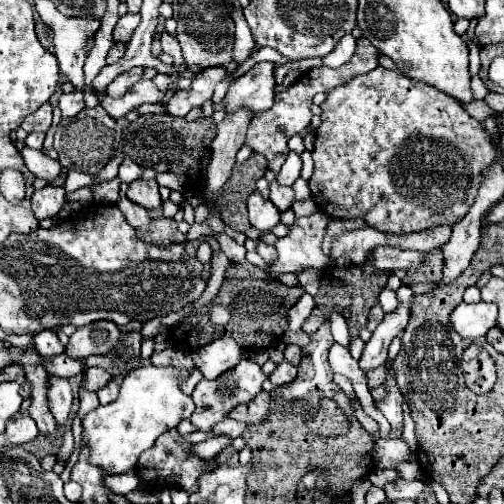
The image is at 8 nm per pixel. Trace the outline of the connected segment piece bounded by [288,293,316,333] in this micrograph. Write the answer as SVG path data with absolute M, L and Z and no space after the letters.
M302 295L300 297L300 301L288 311L288 329L290 331L300 331L302 329L302 323L306 321L306 317L310 315L310 311L316 307L316 303L314 303L314 299L312 299L312 295Z

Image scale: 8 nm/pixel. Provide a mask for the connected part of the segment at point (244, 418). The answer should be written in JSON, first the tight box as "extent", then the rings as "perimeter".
{"extent":[232,391,270,423],"perimeter":[[[260,391],[260,395],[252,403],[244,403],[242,407],[232,409],[232,419],[242,421],[242,423],[262,423],[268,419],[268,409],[270,409],[270,395],[266,391]]]}

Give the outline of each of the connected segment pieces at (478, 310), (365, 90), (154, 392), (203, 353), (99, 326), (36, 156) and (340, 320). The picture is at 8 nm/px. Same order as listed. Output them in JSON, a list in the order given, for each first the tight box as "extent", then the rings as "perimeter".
[{"extent":[450,301,498,339],"perimeter":[[[484,301],[476,305],[462,303],[450,315],[452,327],[464,339],[484,337],[496,325],[496,319],[498,319],[498,307],[494,303]]]},{"extent":[310,67,496,233],"perimeter":[[[376,67],[370,73],[356,75],[348,83],[328,91],[328,97],[320,107],[322,107],[322,125],[316,129],[316,141],[314,141],[314,151],[312,151],[314,173],[310,177],[310,191],[312,191],[312,201],[318,205],[318,209],[330,215],[332,219],[362,217],[370,227],[376,227],[378,231],[390,231],[390,233],[412,233],[412,231],[422,231],[422,229],[430,229],[444,223],[452,225],[468,213],[468,207],[472,205],[472,195],[476,195],[476,187],[480,185],[480,171],[488,167],[488,163],[496,161],[496,149],[492,145],[490,135],[486,133],[480,121],[472,119],[460,107],[460,103],[454,97],[444,95],[442,91],[430,85],[412,83],[408,77],[398,75],[384,67]]]},{"extent":[82,365,194,475],"perimeter":[[[154,365],[130,371],[120,385],[118,399],[90,411],[82,421],[82,445],[88,445],[92,451],[90,463],[104,467],[110,475],[124,473],[138,463],[140,453],[150,449],[164,431],[176,427],[182,419],[188,419],[194,411],[194,401],[190,395],[184,395],[180,387],[188,375],[188,369]]]},{"extent":[192,337,244,379],"perimeter":[[[220,337],[194,351],[192,359],[206,379],[216,379],[224,371],[236,367],[240,359],[244,359],[244,349],[234,339]]]},{"extent":[66,321,122,359],"perimeter":[[[94,321],[78,327],[66,345],[66,355],[72,359],[88,355],[106,355],[112,347],[122,341],[122,331],[112,321]]]},{"extent":[20,147,62,181],"perimeter":[[[24,147],[20,153],[22,153],[22,157],[24,157],[24,163],[26,163],[28,171],[30,171],[34,177],[40,177],[40,179],[44,179],[44,181],[52,181],[52,179],[56,179],[56,177],[60,175],[60,171],[62,171],[60,161],[42,155],[42,151],[34,151],[34,149],[30,149],[30,147]]]},{"extent":[329,312,350,348],"perimeter":[[[333,312],[330,315],[329,322],[334,341],[348,348],[350,345],[350,338],[348,325],[344,317],[339,313]]]}]

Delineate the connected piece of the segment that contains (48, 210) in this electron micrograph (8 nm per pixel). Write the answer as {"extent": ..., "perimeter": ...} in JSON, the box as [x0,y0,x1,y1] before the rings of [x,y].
{"extent":[32,187,66,219],"perimeter":[[[42,187],[32,193],[32,211],[38,219],[56,217],[66,203],[66,191],[62,187]]]}

